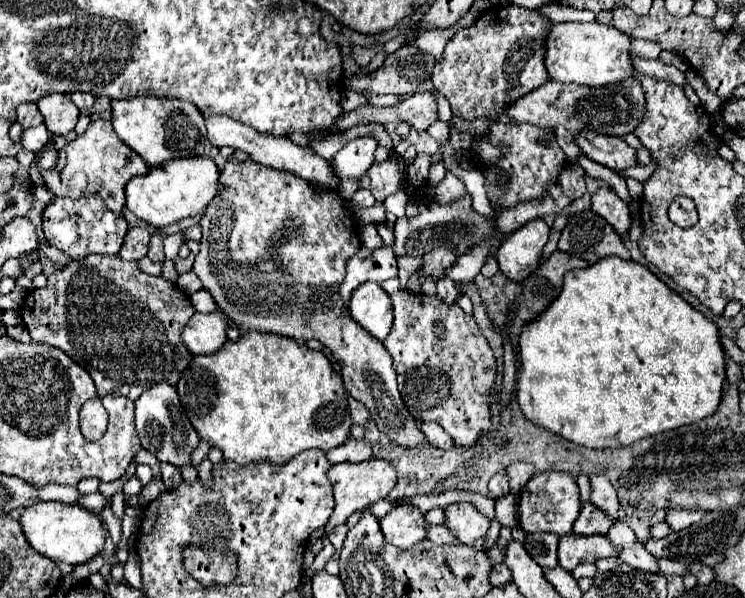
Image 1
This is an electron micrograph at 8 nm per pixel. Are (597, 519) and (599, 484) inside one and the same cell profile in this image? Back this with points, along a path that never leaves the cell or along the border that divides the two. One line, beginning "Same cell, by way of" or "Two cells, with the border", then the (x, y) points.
Two cells, with the border (590, 501), (592, 504), (594, 504), (594, 506), (600, 508), (600, 510), (607, 512), (614, 519), (614, 523)

